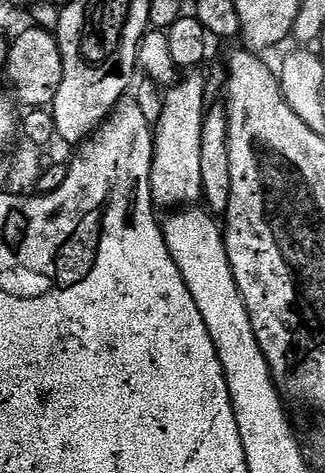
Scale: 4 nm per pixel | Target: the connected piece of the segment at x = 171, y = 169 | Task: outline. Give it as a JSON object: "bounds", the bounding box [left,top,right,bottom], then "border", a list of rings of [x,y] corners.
{"bounds":[152,72,204,208],"border":[[[200,72],[181,77],[167,87],[160,119],[154,122],[154,156],[152,157],[152,200],[157,207],[188,208],[203,199],[202,192],[202,124],[204,106],[204,78]]]}

